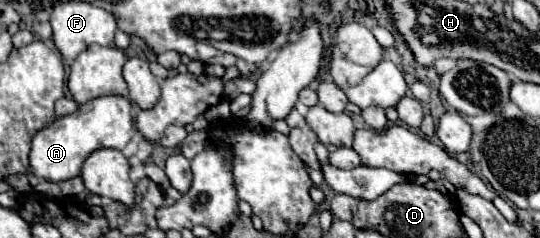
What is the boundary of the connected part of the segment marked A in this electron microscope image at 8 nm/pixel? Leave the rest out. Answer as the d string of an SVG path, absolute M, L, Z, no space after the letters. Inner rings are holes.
M97 97L79 107L77 113L65 115L41 129L33 137L29 153L29 173L51 183L61 183L81 175L83 161L97 149L123 149L135 135L131 103L125 97Z

